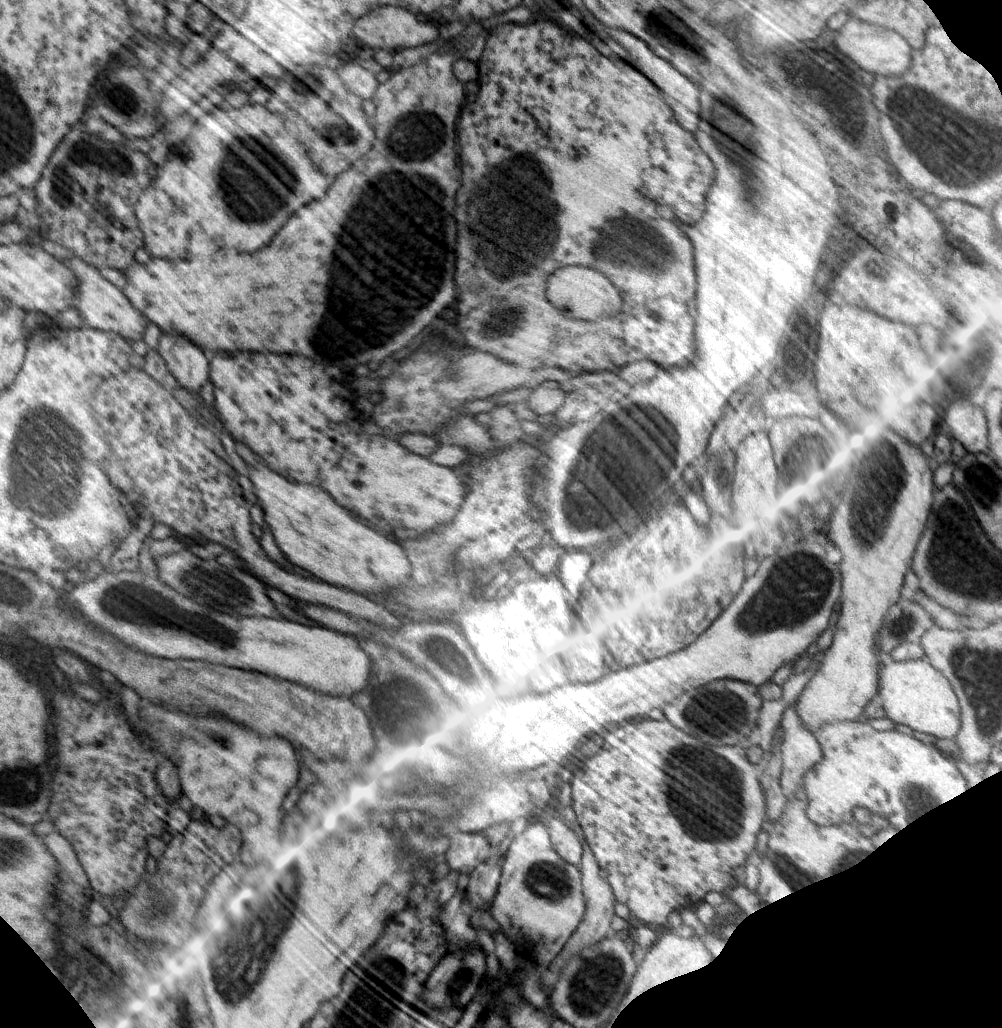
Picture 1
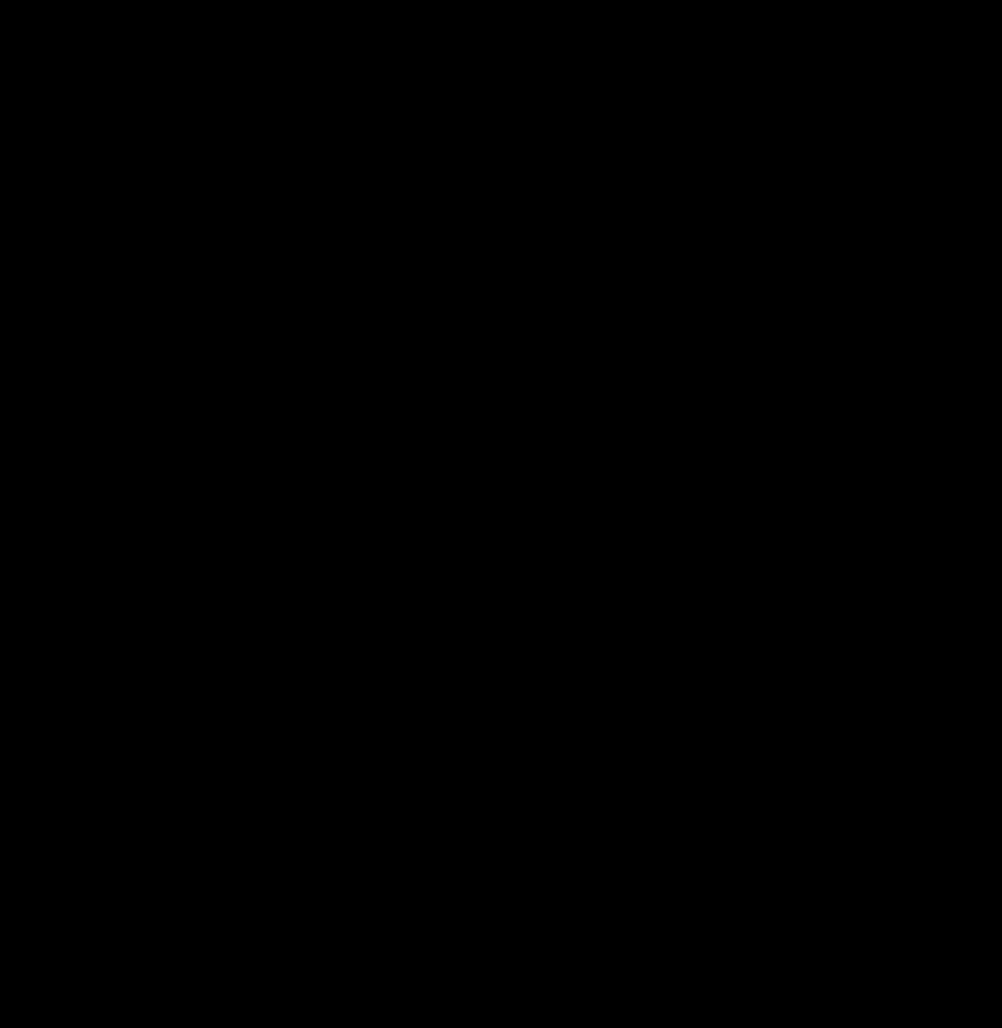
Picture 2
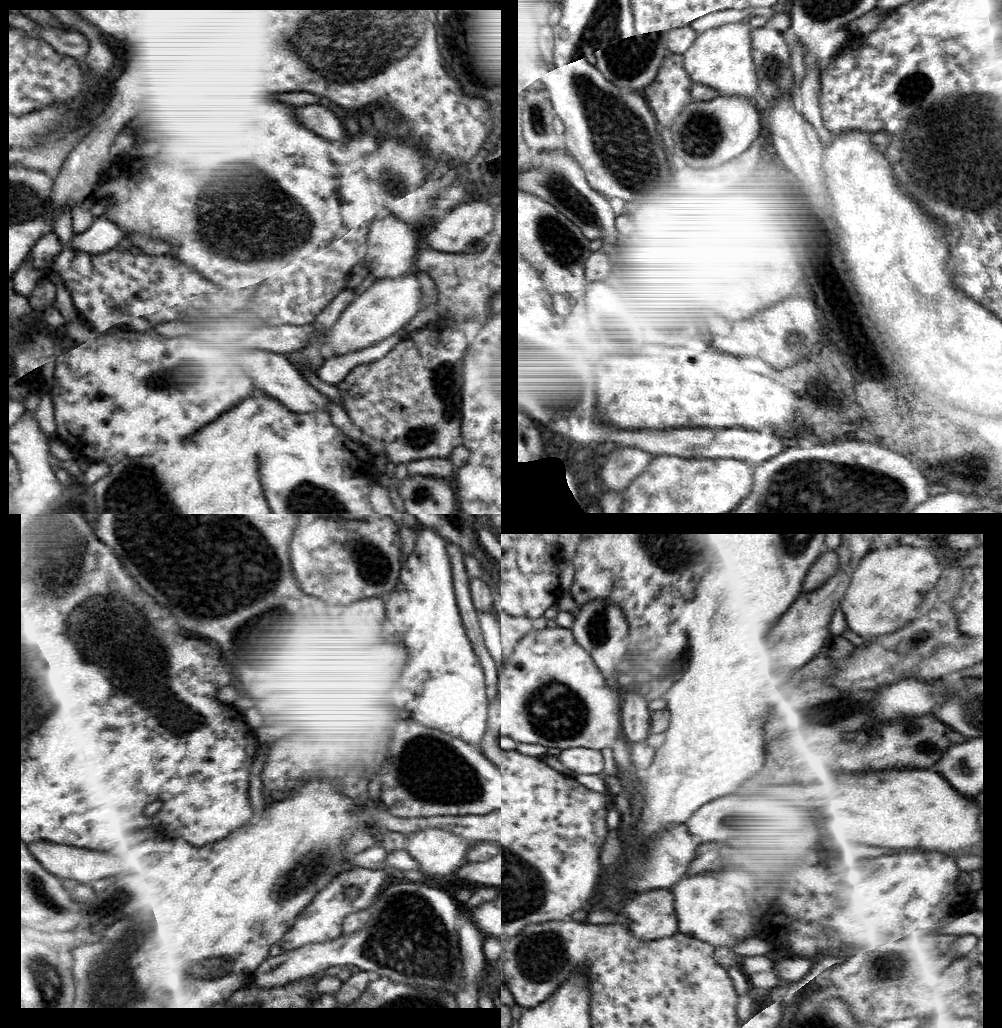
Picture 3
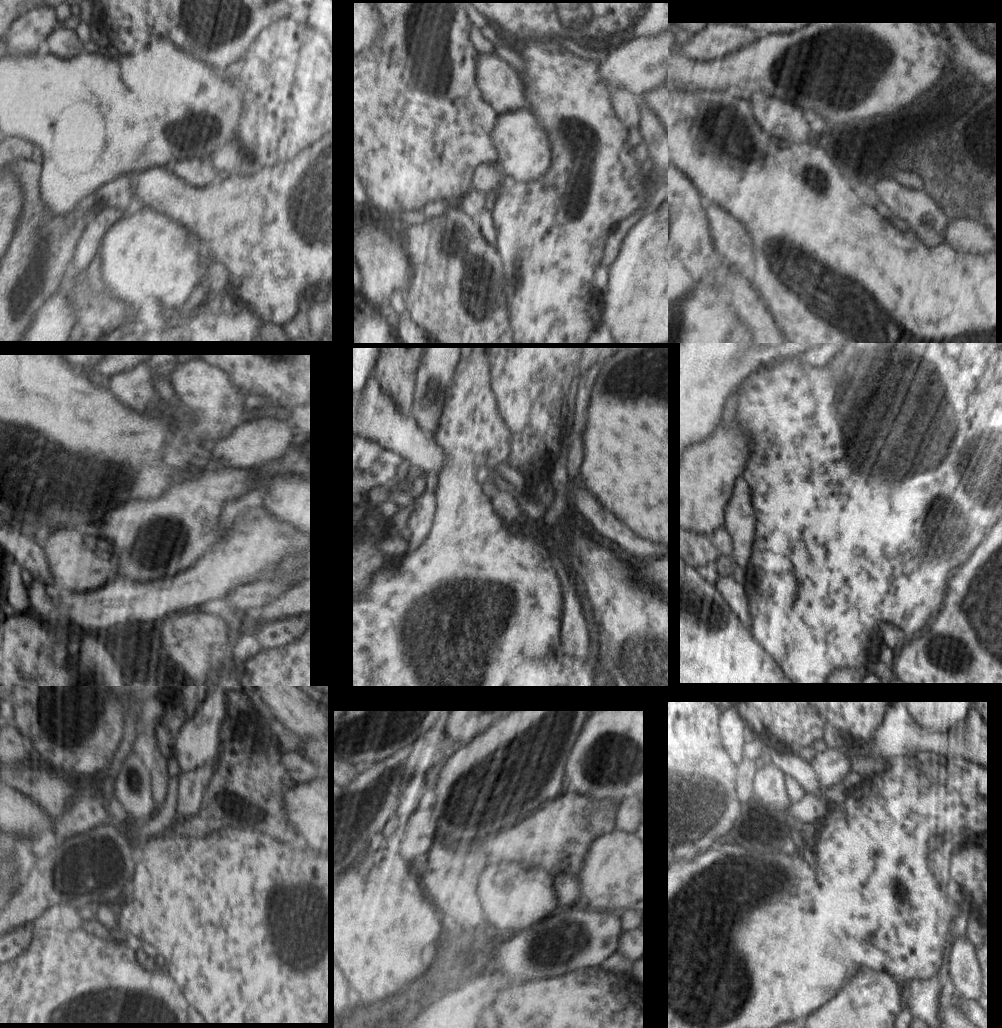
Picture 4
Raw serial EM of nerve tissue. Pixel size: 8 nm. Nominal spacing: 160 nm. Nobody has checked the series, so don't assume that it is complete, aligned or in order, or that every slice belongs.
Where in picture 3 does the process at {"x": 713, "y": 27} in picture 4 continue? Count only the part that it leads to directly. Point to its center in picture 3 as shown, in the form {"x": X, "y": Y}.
{"x": 392, "y": 248}

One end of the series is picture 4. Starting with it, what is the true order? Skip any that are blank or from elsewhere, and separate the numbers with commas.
4, 3, 1

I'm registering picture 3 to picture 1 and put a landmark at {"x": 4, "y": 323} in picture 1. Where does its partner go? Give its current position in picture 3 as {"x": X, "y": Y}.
{"x": 399, "y": 243}

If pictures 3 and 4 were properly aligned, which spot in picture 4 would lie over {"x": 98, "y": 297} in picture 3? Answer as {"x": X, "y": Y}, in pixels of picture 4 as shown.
{"x": 358, "y": 521}

